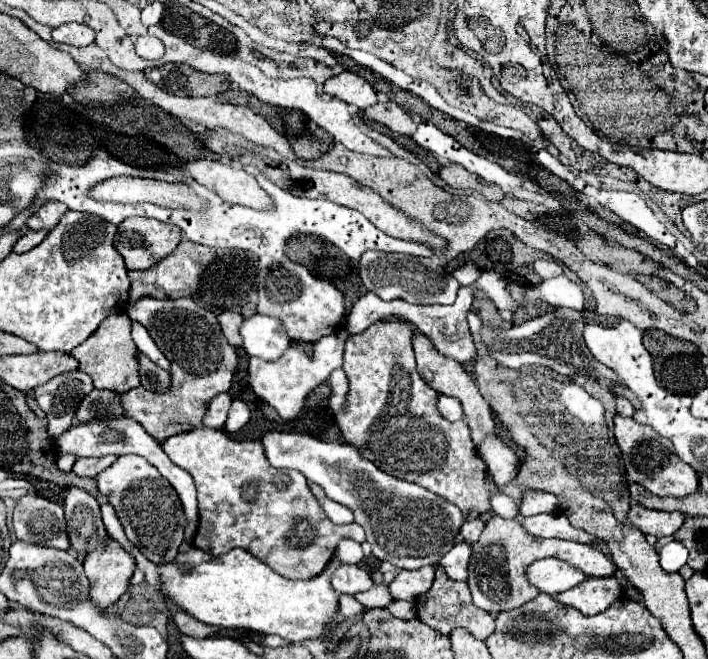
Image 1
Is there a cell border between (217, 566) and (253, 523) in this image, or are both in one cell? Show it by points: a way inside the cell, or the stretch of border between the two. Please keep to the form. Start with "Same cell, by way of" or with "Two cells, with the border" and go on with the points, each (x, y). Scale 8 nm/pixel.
Two cells, with the border (192, 546), (215, 557), (223, 556), (233, 549), (241, 548), (257, 557), (259, 561), (266, 563), (275, 573), (287, 579), (311, 579)

